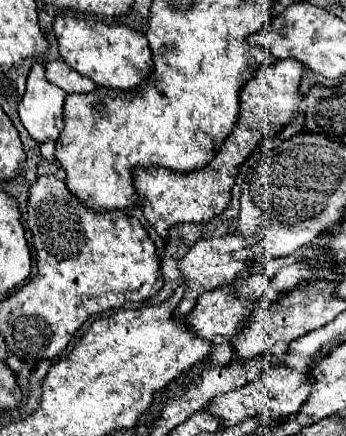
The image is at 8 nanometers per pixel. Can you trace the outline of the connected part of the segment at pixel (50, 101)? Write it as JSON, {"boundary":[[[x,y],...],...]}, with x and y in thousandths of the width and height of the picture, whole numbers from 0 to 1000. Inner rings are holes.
{"boundary":[[[98,144],[75,186],[75,213],[52,236],[52,264],[104,328],[168,319],[185,287],[185,222],[185,209],[168,209],[168,200],[133,186],[127,149]]]}

